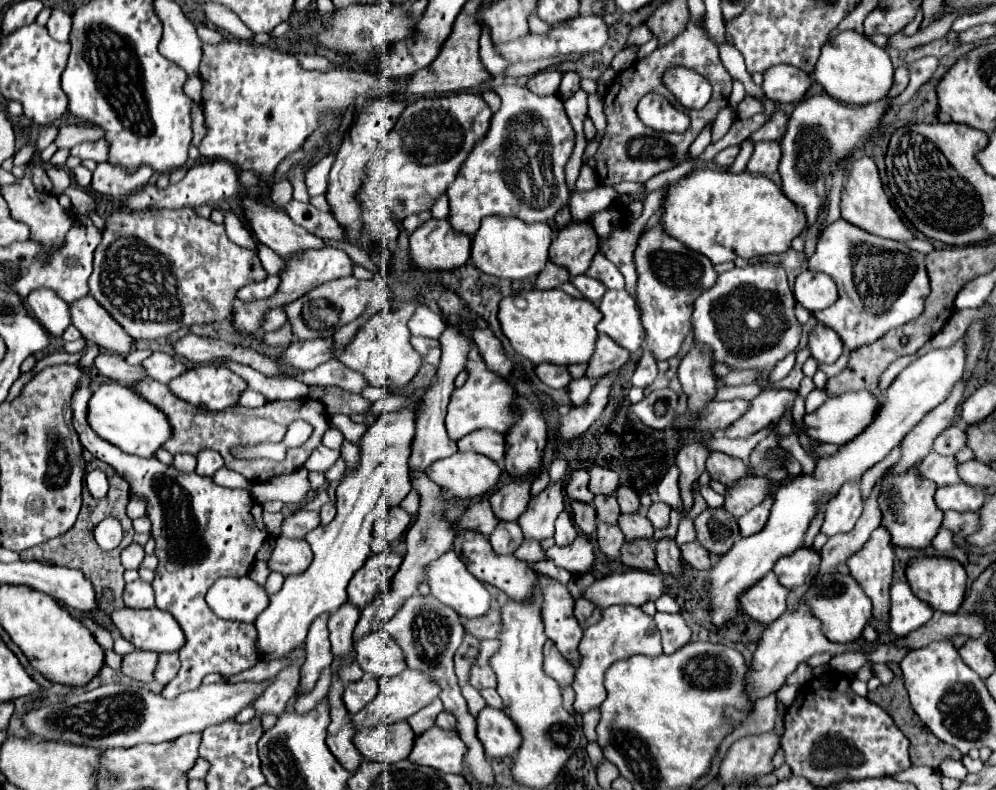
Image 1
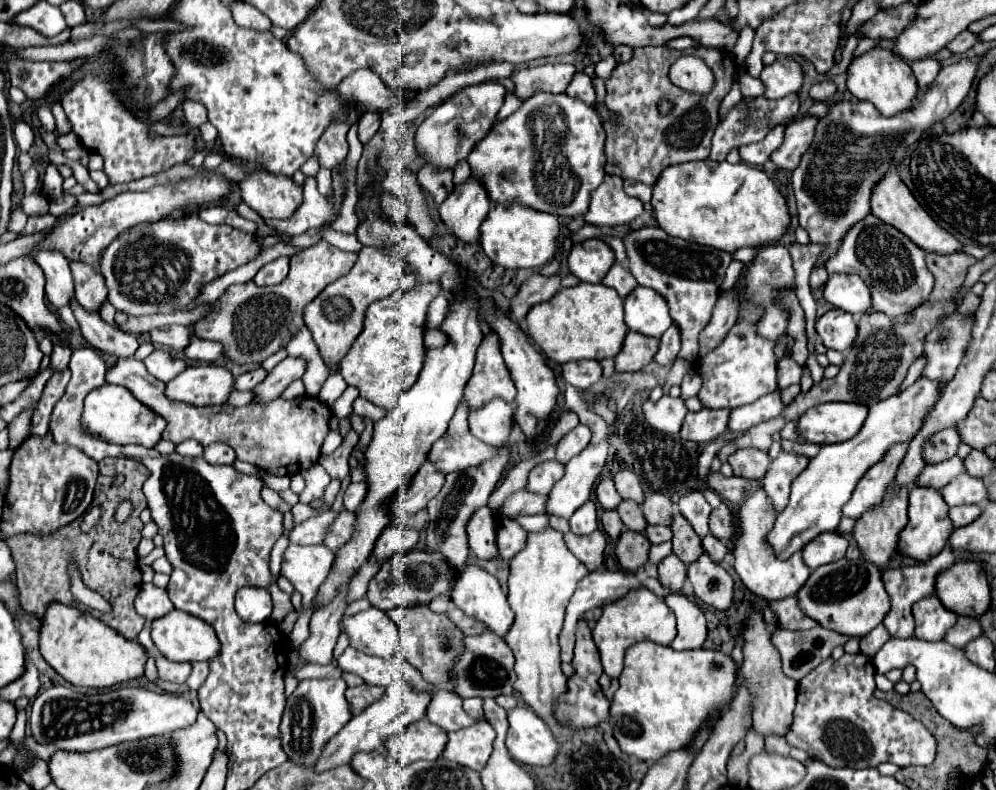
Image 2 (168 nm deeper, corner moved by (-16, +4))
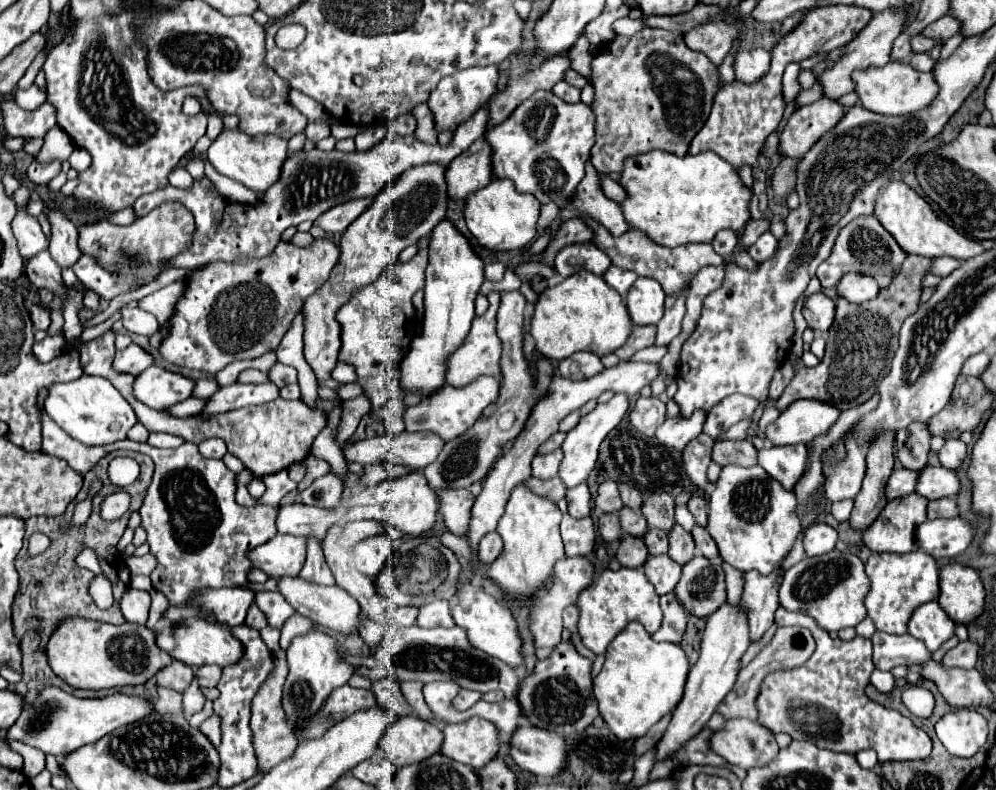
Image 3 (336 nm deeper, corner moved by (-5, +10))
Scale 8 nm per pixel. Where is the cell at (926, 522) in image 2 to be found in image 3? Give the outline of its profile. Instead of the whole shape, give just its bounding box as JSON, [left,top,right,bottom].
[863,494,927,554]

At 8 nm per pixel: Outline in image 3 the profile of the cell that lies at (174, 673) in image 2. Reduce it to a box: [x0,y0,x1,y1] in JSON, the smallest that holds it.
[155,660,193,692]

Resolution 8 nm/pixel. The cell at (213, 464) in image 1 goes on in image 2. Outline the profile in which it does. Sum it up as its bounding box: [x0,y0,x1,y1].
[204,442,236,464]

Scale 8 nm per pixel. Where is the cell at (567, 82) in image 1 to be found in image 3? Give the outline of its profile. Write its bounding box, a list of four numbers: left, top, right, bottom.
[553,80,581,104]

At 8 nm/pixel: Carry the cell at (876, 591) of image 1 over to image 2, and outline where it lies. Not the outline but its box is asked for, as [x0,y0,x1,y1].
[852,482,908,564]

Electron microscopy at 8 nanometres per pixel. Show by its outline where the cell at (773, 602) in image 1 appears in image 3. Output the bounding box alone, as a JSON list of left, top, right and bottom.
[709,466,801,576]

